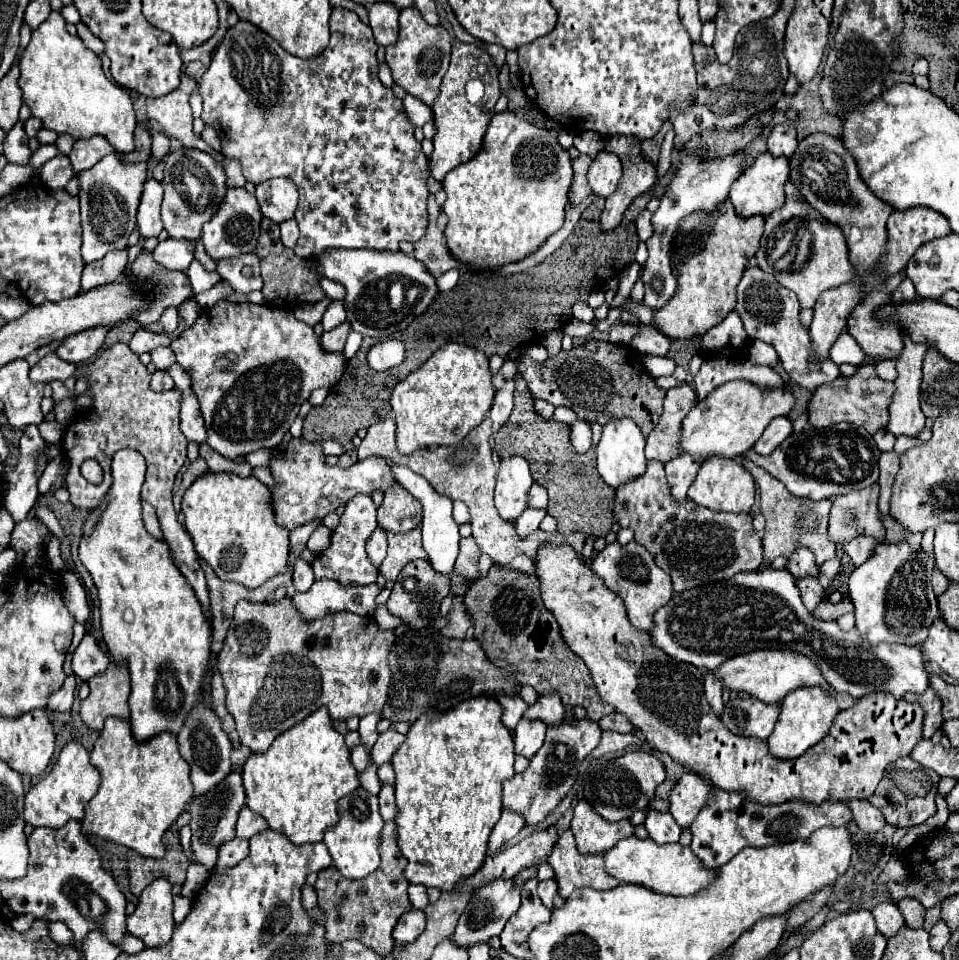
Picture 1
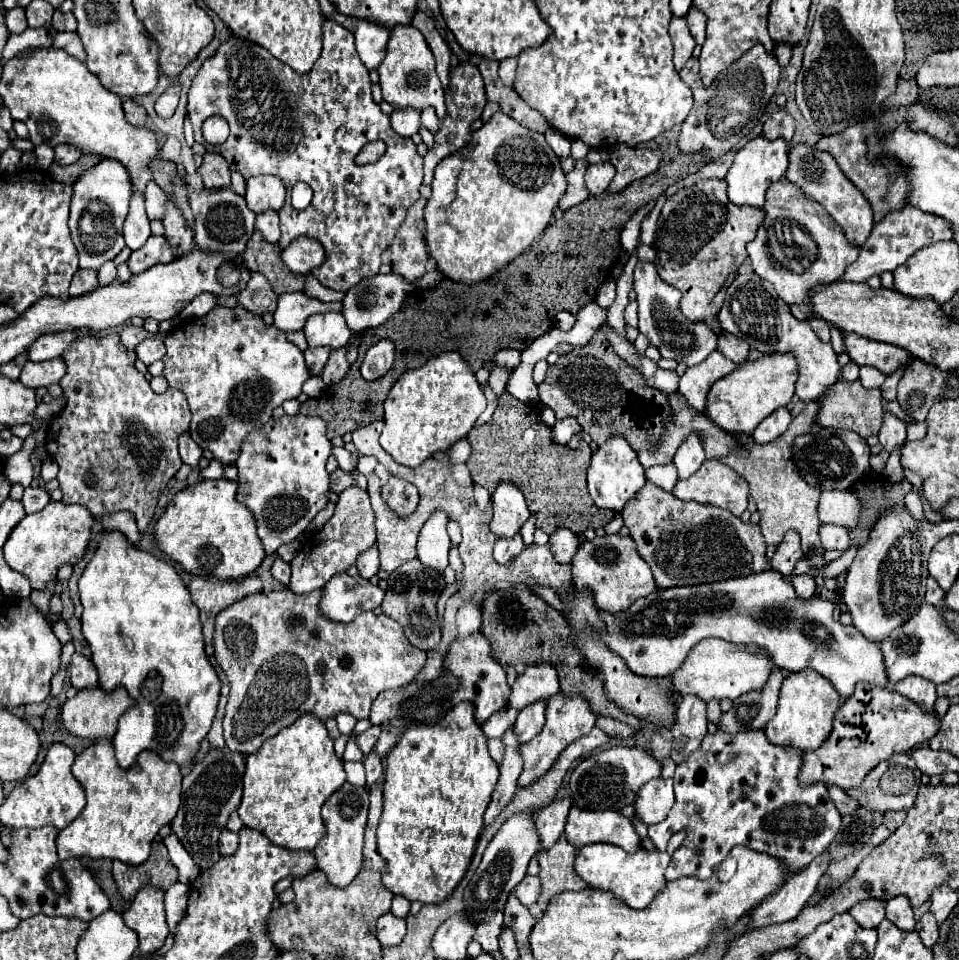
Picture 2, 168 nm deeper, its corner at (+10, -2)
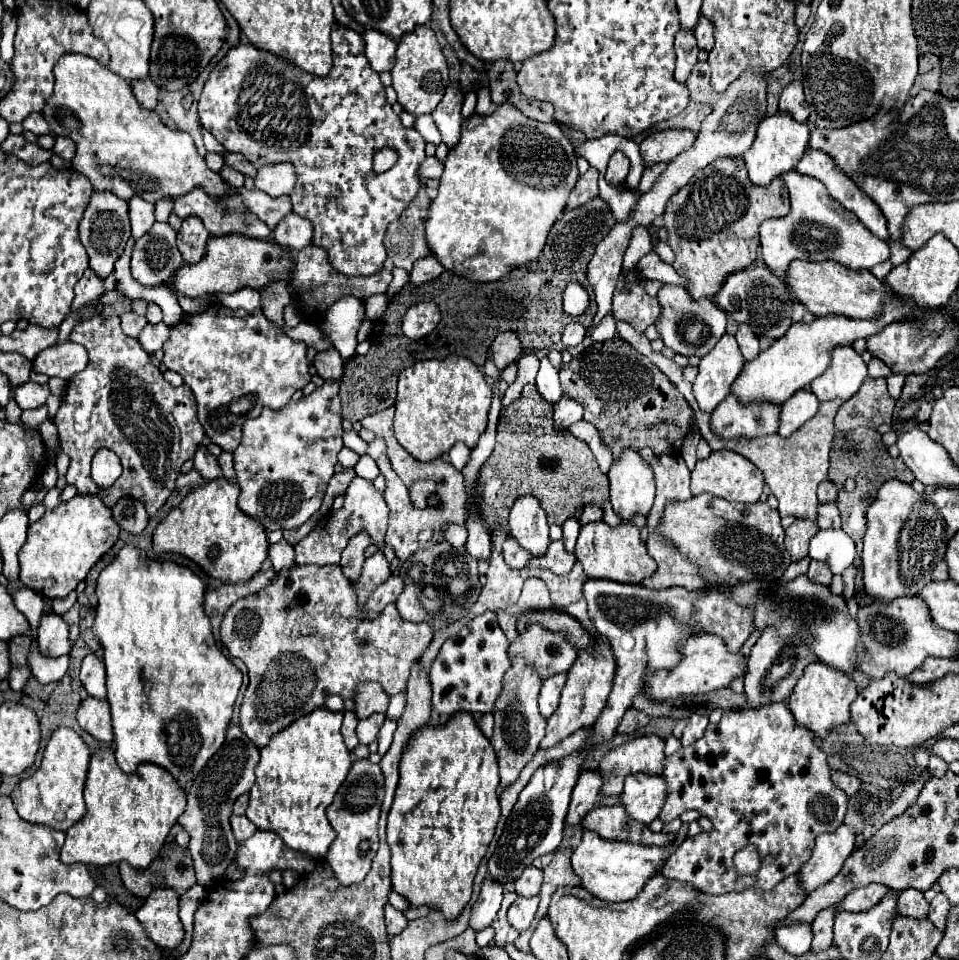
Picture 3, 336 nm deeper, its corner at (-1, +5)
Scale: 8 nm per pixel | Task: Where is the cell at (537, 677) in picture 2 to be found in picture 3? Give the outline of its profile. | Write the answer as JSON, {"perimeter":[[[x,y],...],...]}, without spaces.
{"perimeter":[[[533,622],[511,642],[509,656],[515,658],[517,654],[533,662],[545,680],[547,676],[567,672],[577,658],[577,648],[571,646],[565,632],[551,632],[543,624]]]}

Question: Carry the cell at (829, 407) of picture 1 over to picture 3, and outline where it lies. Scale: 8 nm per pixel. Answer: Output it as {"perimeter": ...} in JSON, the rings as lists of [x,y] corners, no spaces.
{"perimeter":[[[867,378],[861,392],[841,404],[835,416],[835,428],[847,432],[857,426],[877,428],[881,424],[891,424],[893,408],[895,400],[887,392],[885,378]]]}

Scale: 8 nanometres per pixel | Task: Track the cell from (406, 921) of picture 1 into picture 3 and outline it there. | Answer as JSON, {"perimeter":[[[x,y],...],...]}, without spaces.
{"perimeter":[[[391,904],[385,906],[385,926],[387,926],[387,934],[389,938],[403,932],[403,928],[407,926],[407,918],[403,916],[403,912],[395,910]]]}

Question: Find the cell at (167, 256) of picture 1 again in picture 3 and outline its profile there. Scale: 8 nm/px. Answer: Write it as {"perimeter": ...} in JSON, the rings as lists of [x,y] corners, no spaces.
{"perimeter":[[[155,222],[147,236],[135,242],[131,252],[131,274],[139,284],[159,286],[183,266],[175,238],[177,232],[169,224]]]}

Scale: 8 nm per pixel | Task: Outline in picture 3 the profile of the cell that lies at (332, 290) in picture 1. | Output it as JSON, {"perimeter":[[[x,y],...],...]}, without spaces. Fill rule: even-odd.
{"perimeter":[[[335,28],[331,32],[331,44],[333,44],[333,68],[329,72],[327,78],[319,78],[319,76],[313,76],[313,74],[307,74],[303,72],[299,66],[291,64],[291,62],[285,62],[269,52],[261,52],[257,50],[255,46],[251,44],[237,44],[235,48],[231,48],[227,52],[227,56],[213,68],[205,88],[203,88],[203,94],[199,98],[199,120],[201,120],[201,126],[205,130],[209,130],[229,152],[241,152],[255,168],[261,168],[265,164],[277,164],[277,162],[291,162],[295,164],[297,168],[297,184],[293,188],[293,210],[307,218],[313,226],[313,244],[315,246],[321,246],[329,252],[329,258],[331,258],[331,264],[335,270],[343,272],[345,276],[367,276],[371,272],[379,272],[379,268],[383,268],[383,262],[387,258],[385,254],[385,248],[383,248],[383,236],[385,236],[385,228],[389,222],[397,220],[401,216],[401,212],[407,208],[407,204],[415,198],[419,186],[421,186],[421,180],[419,180],[419,174],[417,174],[417,168],[419,164],[425,160],[425,140],[423,136],[415,130],[415,128],[405,128],[399,120],[399,116],[393,112],[391,104],[387,102],[385,98],[385,86],[381,84],[379,80],[379,74],[375,74],[375,70],[371,70],[371,66],[367,64],[367,56],[363,52],[363,38],[359,32],[353,32],[353,30],[347,30],[347,28]],[[385,146],[393,146],[399,154],[399,162],[383,172],[383,174],[375,174],[373,172],[373,154]]]}

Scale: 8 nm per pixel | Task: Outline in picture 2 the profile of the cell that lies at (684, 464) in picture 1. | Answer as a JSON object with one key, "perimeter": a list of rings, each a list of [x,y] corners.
{"perimeter":[[[690,435],[684,441],[684,447],[680,447],[674,457],[678,479],[688,479],[702,465],[704,459],[706,457],[704,457],[704,449],[700,447],[700,439],[696,439],[696,435]]]}

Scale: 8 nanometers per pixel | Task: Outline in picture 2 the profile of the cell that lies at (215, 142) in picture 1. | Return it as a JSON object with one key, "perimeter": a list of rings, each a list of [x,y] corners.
{"perimeter":[[[210,151],[204,153],[204,161],[198,167],[198,175],[202,177],[202,183],[208,189],[230,187],[230,167],[226,159],[222,159],[222,155],[218,153],[210,153]]]}

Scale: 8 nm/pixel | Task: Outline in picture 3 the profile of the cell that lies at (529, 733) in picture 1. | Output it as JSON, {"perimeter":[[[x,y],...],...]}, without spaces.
{"perimeter":[[[563,672],[563,674],[555,674],[543,682],[543,688],[539,694],[539,710],[543,712],[545,718],[549,718],[557,710],[559,696],[561,696],[561,690],[565,686],[565,680],[567,680],[567,674]]]}

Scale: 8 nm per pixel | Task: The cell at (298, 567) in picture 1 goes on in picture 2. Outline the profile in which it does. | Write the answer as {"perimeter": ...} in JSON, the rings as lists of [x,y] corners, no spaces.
{"perimeter":[[[276,559],[274,565],[272,565],[272,577],[284,585],[290,583],[290,563],[282,561],[282,559]]]}

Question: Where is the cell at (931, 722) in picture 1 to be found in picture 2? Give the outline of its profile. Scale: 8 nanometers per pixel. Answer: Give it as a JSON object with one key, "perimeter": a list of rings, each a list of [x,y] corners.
{"perimeter":[[[906,677],[906,679],[898,681],[894,685],[894,689],[900,695],[912,699],[924,713],[934,709],[934,703],[936,703],[936,685],[934,683],[928,683],[920,677]]]}

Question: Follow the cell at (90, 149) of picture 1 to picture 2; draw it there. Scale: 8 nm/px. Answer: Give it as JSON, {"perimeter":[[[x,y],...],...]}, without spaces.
{"perimeter":[[[58,145],[54,149],[54,153],[56,153],[54,161],[58,165],[72,165],[72,163],[76,163],[82,157],[82,151],[78,147],[74,147],[74,145]]]}

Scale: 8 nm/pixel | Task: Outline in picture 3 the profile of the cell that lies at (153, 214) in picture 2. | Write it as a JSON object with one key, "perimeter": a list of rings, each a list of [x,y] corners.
{"perimeter":[[[159,200],[155,204],[155,218],[157,218],[157,222],[167,222],[169,214],[171,214],[171,200]]]}

